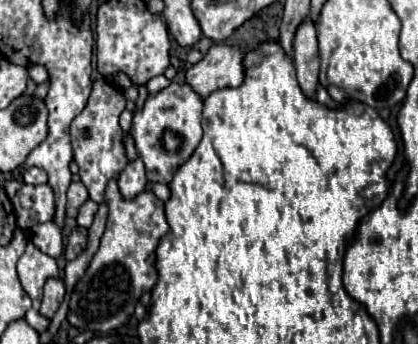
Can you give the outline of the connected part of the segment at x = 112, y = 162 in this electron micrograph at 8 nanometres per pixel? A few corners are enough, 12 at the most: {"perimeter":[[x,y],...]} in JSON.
{"perimeter":[[93,83],[71,121],[73,159],[95,203],[125,169],[125,97]]}

